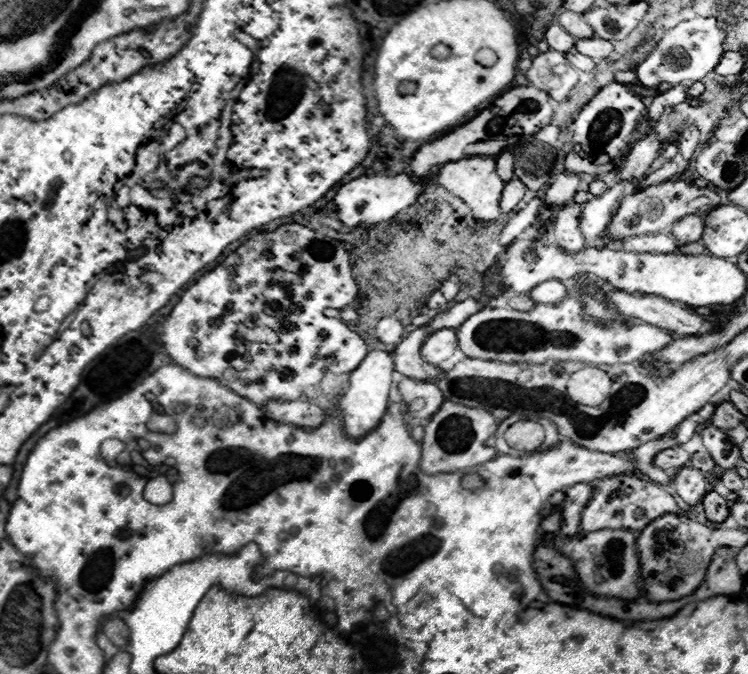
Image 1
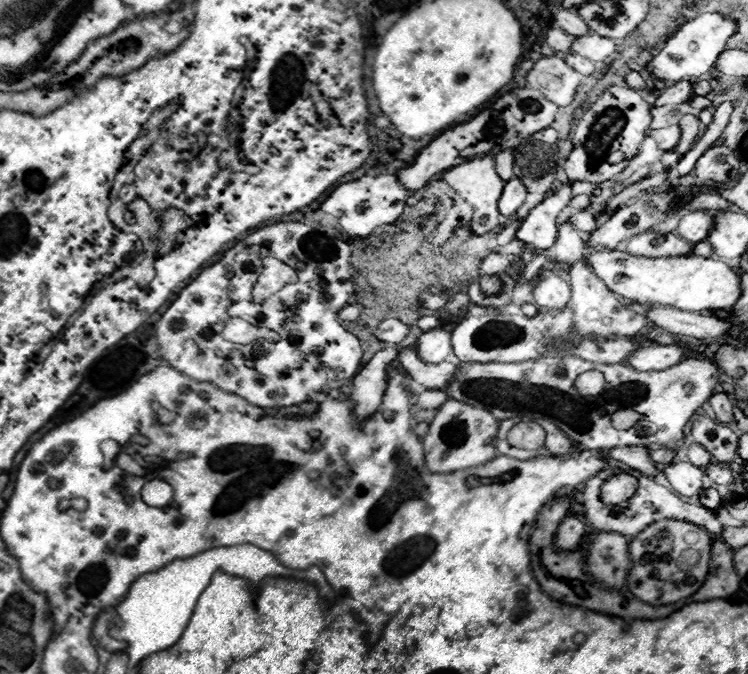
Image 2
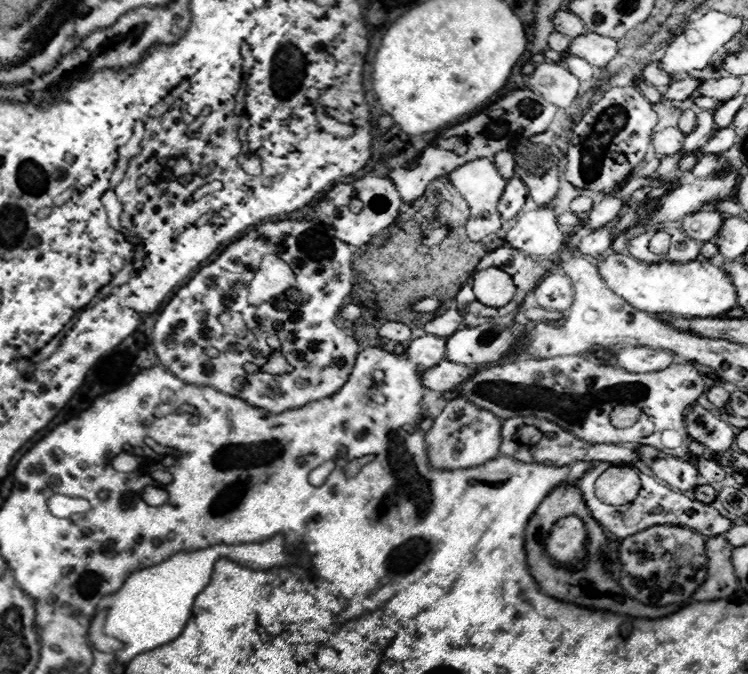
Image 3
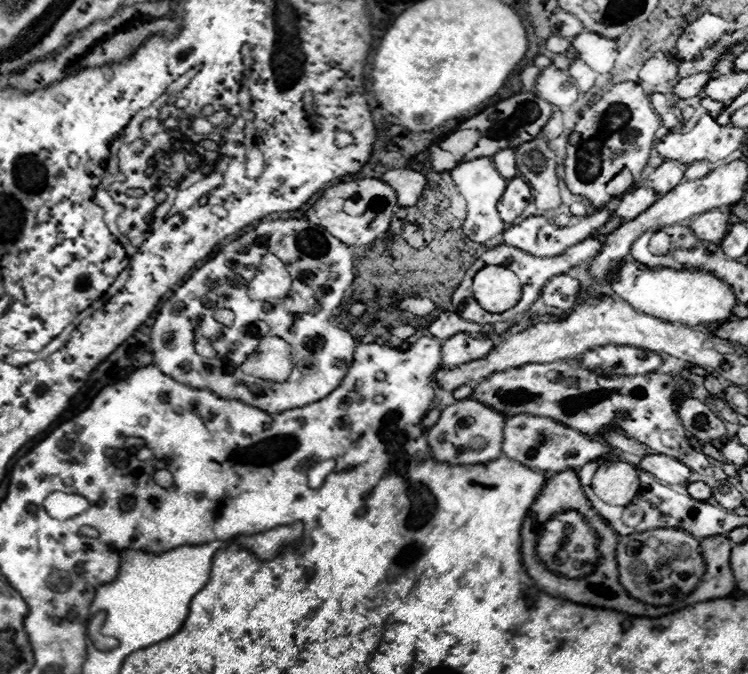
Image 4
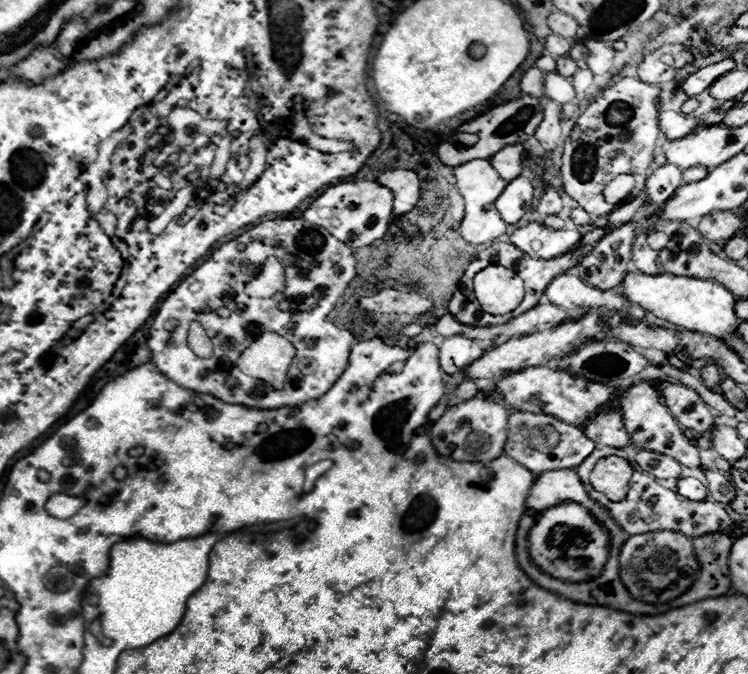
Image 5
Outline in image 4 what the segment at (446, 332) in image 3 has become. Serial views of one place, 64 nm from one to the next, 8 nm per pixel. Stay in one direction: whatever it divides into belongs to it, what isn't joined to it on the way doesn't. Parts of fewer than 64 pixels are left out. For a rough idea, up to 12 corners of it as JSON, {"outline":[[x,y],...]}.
{"outline":[[450,310],[428,330],[442,340],[456,332],[480,336],[494,334],[494,326],[480,326]]}

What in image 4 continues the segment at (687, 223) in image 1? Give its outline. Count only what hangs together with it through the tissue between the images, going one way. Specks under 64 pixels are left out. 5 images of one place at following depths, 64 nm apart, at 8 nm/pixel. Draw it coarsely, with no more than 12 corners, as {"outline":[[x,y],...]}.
{"outline":[[710,210],[690,228],[700,240],[720,244],[728,234],[728,212]]}

